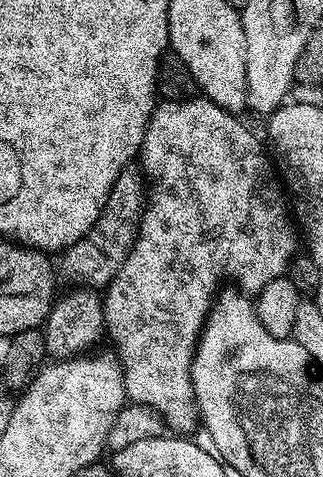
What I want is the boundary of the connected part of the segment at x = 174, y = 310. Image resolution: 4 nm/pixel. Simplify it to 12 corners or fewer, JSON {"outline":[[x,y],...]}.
{"outline":[[203,95],[161,100],[102,293],[127,400],[200,421],[225,273],[257,295],[298,229],[273,158]]}

